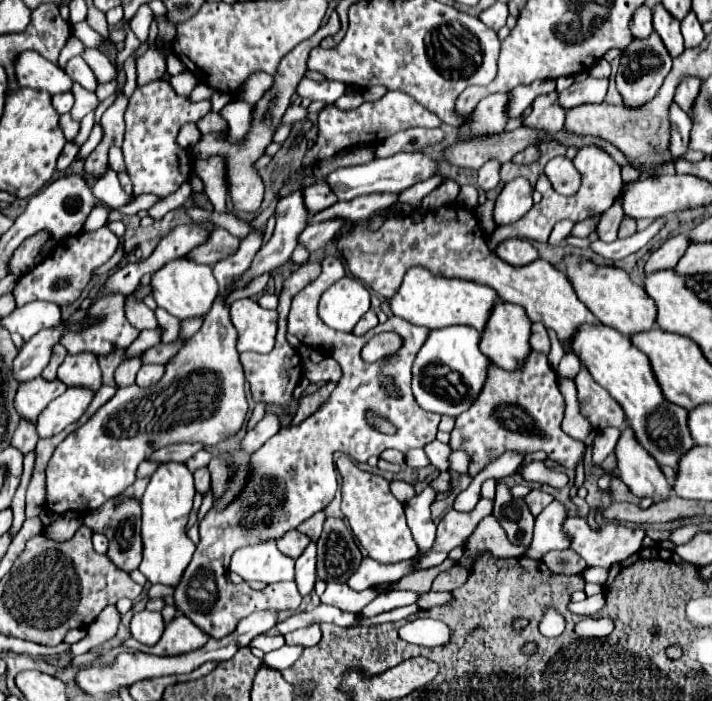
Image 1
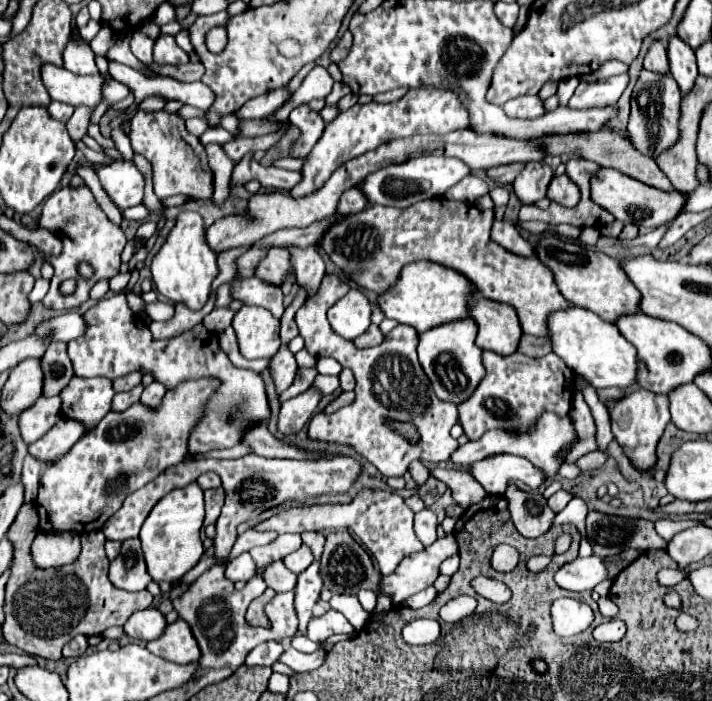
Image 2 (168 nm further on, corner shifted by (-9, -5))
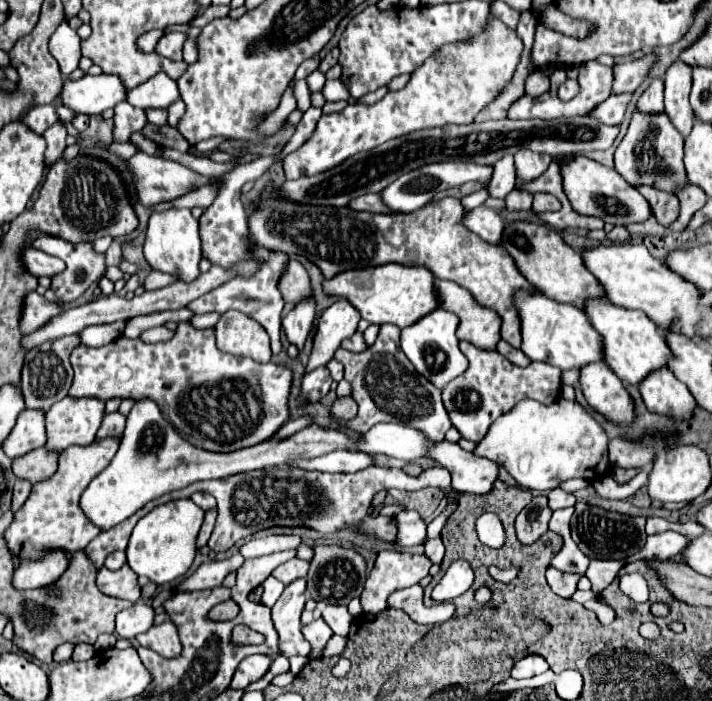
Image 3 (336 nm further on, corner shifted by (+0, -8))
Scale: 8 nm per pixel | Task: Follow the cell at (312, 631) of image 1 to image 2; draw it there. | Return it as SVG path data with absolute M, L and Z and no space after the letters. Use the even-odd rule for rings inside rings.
M288 648L280 656L280 662L290 666L294 672L306 672L306 670L320 668L320 664L324 662L324 656L326 656L326 650L316 650L312 654L304 654L304 652L298 652L294 648Z

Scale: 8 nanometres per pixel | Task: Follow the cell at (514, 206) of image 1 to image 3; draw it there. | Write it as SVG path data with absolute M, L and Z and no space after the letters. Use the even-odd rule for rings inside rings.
M519 151L515 153L515 167L517 167L517 177L523 181L533 181L535 177L543 175L551 163L551 155L539 155L535 151Z

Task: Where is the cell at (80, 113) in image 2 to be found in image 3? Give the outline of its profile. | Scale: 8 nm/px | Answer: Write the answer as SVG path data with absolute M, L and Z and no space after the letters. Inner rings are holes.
M55 123L53 127L49 127L43 133L43 139L47 143L47 151L45 151L47 167L51 167L59 159L59 155L63 155L63 151L65 151L65 137L67 137L67 131L65 131L65 127L61 123Z

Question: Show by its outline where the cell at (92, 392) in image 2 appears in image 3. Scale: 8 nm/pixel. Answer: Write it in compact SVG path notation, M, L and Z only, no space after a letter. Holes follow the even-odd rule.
M71 399L55 403L45 415L47 443L45 449L63 453L71 445L89 445L95 439L99 423L105 415L101 399Z

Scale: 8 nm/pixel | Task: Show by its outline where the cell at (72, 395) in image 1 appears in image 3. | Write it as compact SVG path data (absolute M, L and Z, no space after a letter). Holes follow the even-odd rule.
M43 447L13 461L15 477L25 479L25 481L29 481L33 485L49 479L55 471L57 471L57 455L49 453Z

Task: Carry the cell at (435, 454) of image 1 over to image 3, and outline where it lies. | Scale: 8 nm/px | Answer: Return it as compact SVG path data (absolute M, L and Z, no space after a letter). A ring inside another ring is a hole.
M561 397L551 405L543 405L533 399L523 399L491 425L485 439L477 443L475 455L507 467L511 477L521 487L551 491L571 477L603 477L607 473L607 445L609 437L601 423L577 401L567 401Z

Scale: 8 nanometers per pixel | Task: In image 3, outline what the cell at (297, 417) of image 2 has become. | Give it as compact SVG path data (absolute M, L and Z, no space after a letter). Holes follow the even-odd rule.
M317 367L315 371L309 371L303 377L303 397L309 401L317 401L327 395L333 379L329 375L327 367Z

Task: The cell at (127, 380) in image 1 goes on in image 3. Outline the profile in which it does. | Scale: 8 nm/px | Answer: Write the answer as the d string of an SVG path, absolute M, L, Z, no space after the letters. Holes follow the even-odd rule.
M111 413L111 415L105 415L105 419L99 427L99 437L97 439L103 439L103 437L121 439L123 431L125 431L125 417L121 413Z

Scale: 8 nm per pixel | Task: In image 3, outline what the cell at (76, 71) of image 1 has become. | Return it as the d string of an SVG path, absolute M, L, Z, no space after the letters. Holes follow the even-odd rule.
M65 21L57 27L57 31L49 39L49 53L57 59L61 73L67 77L71 71L77 69L79 59L81 59L81 49L79 49L79 35L73 31Z

